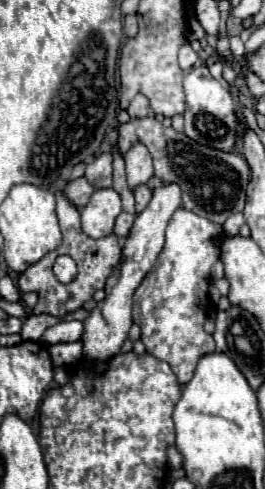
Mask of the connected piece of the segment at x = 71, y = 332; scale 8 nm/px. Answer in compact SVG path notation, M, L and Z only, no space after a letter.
M71 319L71 321L59 321L57 325L49 327L41 341L47 345L55 345L55 343L71 343L71 341L79 341L83 335L83 321Z

